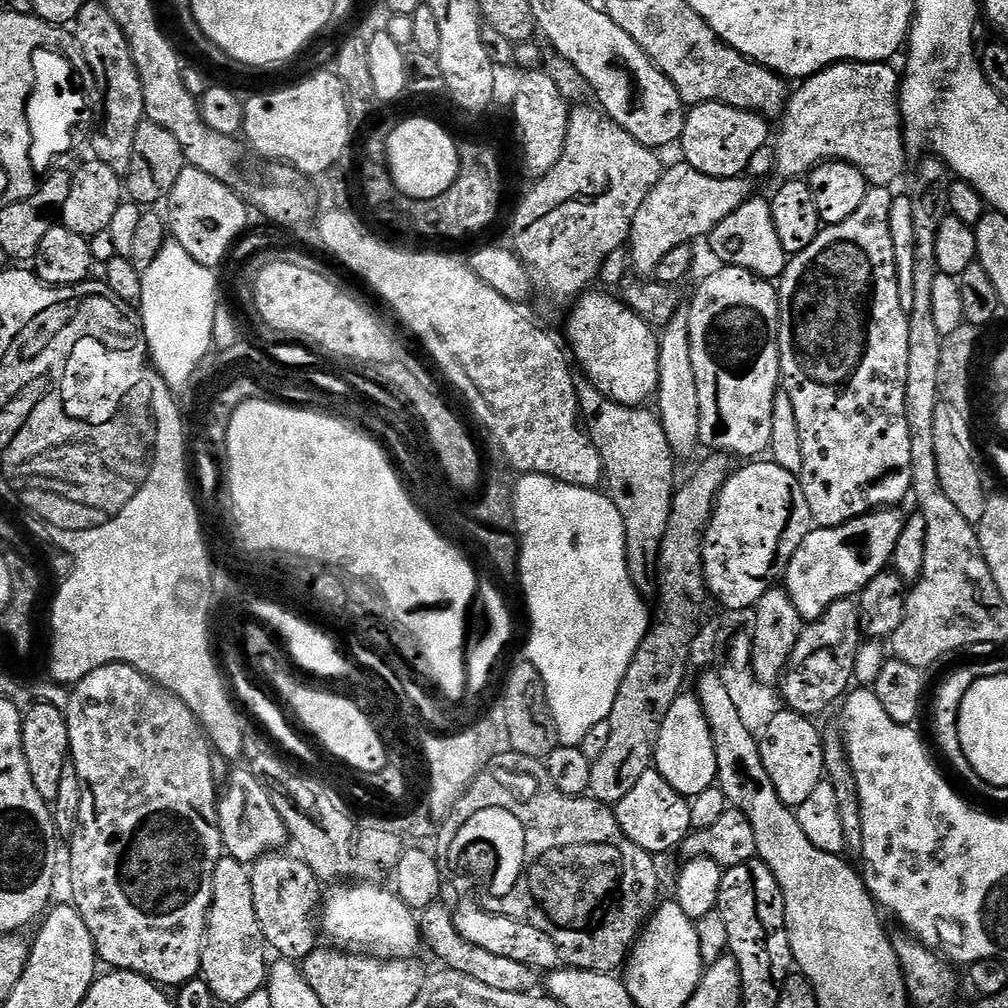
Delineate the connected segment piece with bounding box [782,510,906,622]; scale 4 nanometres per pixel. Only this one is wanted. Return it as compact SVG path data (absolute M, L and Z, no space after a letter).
M877 510L842 526L813 527L806 538L802 538L802 546L798 546L782 577L802 619L805 622L819 620L834 602L859 597L863 588L891 565L905 519L905 513L900 510Z

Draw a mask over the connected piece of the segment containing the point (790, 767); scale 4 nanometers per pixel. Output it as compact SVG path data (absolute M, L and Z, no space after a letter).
M781 710L771 719L770 724L758 736L762 766L766 766L766 774L770 774L770 782L774 782L774 790L778 790L778 798L793 810L802 806L810 794L814 794L814 786L824 779L824 738L821 729L816 729L809 717L791 710Z

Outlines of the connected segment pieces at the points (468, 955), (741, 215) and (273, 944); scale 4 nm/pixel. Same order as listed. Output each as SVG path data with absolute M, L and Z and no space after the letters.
M437 900L421 911L419 915L421 937L425 945L430 946L433 954L442 961L442 964L449 970L458 971L482 984L502 990L502 992L532 994L538 989L540 982L539 971L526 966L525 963L515 962L514 959L499 957L496 954L487 953L486 950L473 946L466 942L454 927L452 911L449 905L445 905L442 900Z
M750 198L730 218L716 224L711 236L707 237L706 244L712 247L714 255L720 259L721 265L730 268L741 268L753 272L763 280L769 282L779 281L788 268L789 252L778 242L778 230L774 226L772 206L767 199L756 200Z
M273 850L251 865L252 885L254 886L254 910L262 926L262 934L268 947L277 957L302 962L318 946L318 917L322 912L322 881L314 869L299 855L283 856L283 851Z

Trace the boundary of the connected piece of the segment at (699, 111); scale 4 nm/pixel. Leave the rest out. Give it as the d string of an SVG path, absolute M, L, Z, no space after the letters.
M713 100L689 107L684 118L684 133L678 141L678 148L684 151L683 163L714 178L743 177L754 153L769 147L768 124L758 112L747 112Z

